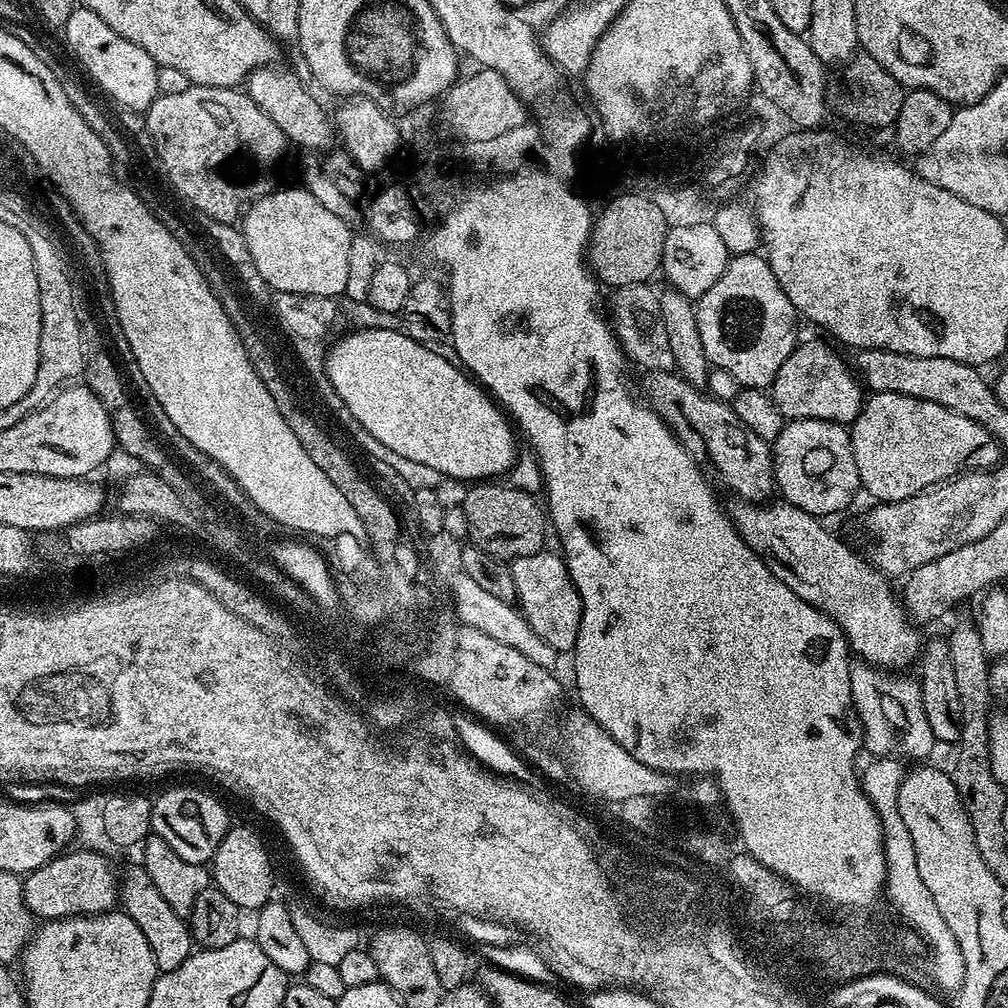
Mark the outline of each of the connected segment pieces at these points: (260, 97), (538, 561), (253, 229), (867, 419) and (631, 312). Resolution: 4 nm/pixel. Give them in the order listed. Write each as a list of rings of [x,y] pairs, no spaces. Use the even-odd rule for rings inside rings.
[[[275,63],[265,64],[248,73],[246,91],[257,106],[282,130],[285,141],[297,144],[301,150],[323,153],[333,147],[337,139],[337,131],[333,125],[333,117],[310,93],[307,92],[305,81],[300,80],[291,67],[276,68]]]
[[[541,550],[528,557],[518,557],[511,561],[515,603],[530,630],[548,644],[557,654],[571,653],[576,647],[582,602],[568,568],[564,565],[563,555],[555,551]],[[556,555],[556,556],[555,556]]]
[[[302,186],[276,190],[276,198],[265,193],[256,200],[260,204],[258,214],[252,218],[242,218],[240,229],[252,254],[252,260],[270,289],[322,297],[343,295],[350,242],[354,235],[349,230],[349,223],[326,210]]]
[[[872,392],[865,399],[860,417],[850,426],[850,435],[854,462],[858,462],[861,489],[865,493],[868,491],[873,496],[873,501],[885,504],[898,503],[900,500],[918,495],[954,476],[966,472],[991,470],[1001,463],[1000,445],[981,424],[962,414],[954,414],[954,410],[946,410],[946,406],[910,398],[906,394]]]
[[[651,283],[635,284],[634,286],[622,286],[615,289],[612,295],[612,312],[610,311],[610,323],[612,331],[615,332],[617,340],[620,341],[621,348],[624,349],[625,355],[633,365],[641,364],[642,367],[648,368],[649,373],[654,372],[671,372],[675,369],[675,358],[673,351],[670,350],[670,341],[666,336],[666,324],[662,320],[662,306],[657,289],[652,289]]]

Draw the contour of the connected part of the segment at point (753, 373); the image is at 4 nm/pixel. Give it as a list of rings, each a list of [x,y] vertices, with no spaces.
[[[763,255],[732,256],[727,270],[695,305],[698,332],[712,368],[721,368],[746,388],[771,389],[786,358],[798,347],[796,307],[786,298]]]

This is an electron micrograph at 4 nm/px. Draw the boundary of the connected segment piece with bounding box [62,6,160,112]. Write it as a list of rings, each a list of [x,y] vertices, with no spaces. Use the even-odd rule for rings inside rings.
[[[76,6],[66,20],[62,35],[68,43],[76,60],[88,71],[88,76],[116,103],[121,109],[130,112],[147,112],[160,92],[158,65],[146,50],[142,50],[134,42],[122,38],[122,34],[114,34],[94,10]]]

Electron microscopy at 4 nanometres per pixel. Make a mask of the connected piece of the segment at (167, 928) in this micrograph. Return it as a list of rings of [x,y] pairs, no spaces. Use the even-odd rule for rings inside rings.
[[[136,866],[122,876],[122,883],[118,888],[118,900],[123,911],[127,912],[130,918],[134,918],[134,922],[138,922],[138,930],[146,934],[150,942],[150,950],[154,954],[154,962],[160,972],[174,970],[192,955],[194,941],[185,917],[176,913],[166,902],[166,898],[158,894],[158,886],[150,882],[150,874],[146,874],[144,867]]]

